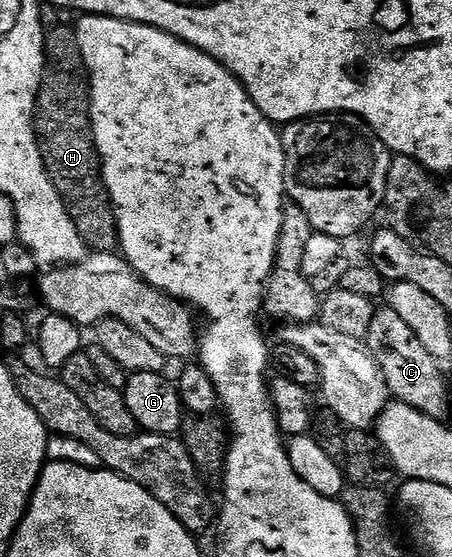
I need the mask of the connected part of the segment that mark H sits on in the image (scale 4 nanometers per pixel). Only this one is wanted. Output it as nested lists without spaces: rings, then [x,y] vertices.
[[[50,27],[45,33],[45,69],[33,113],[37,149],[45,163],[45,173],[67,206],[67,214],[71,214],[75,230],[79,230],[86,249],[111,252],[118,247],[117,219],[109,203],[109,191],[99,179],[99,157],[93,141],[90,99],[89,71],[85,69],[76,31],[72,27]]]

